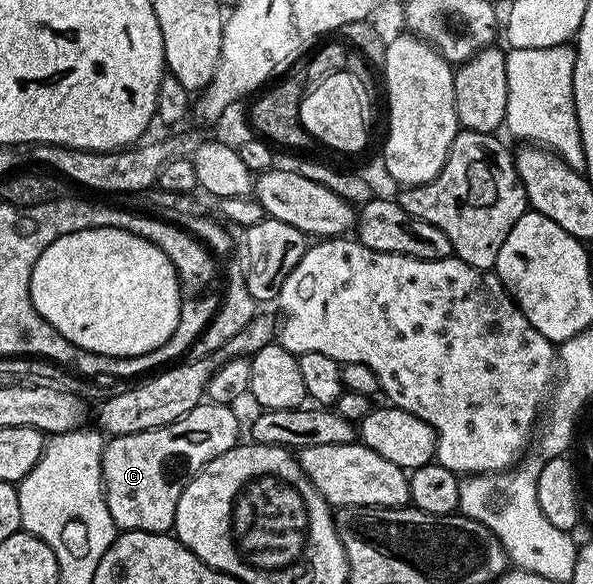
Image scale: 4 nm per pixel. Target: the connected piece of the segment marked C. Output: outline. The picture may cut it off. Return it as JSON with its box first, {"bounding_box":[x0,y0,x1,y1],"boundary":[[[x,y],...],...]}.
{"bounding_box":[102,401,239,534],"boundary":[[[203,401],[192,412],[180,416],[172,424],[164,424],[160,428],[152,428],[144,432],[113,435],[102,448],[102,489],[106,491],[108,512],[112,516],[115,527],[119,531],[135,530],[136,532],[152,532],[165,534],[173,531],[176,520],[176,504],[180,504],[180,496],[184,488],[208,463],[216,460],[216,456],[224,456],[233,446],[239,445],[238,418],[229,405]]]}

